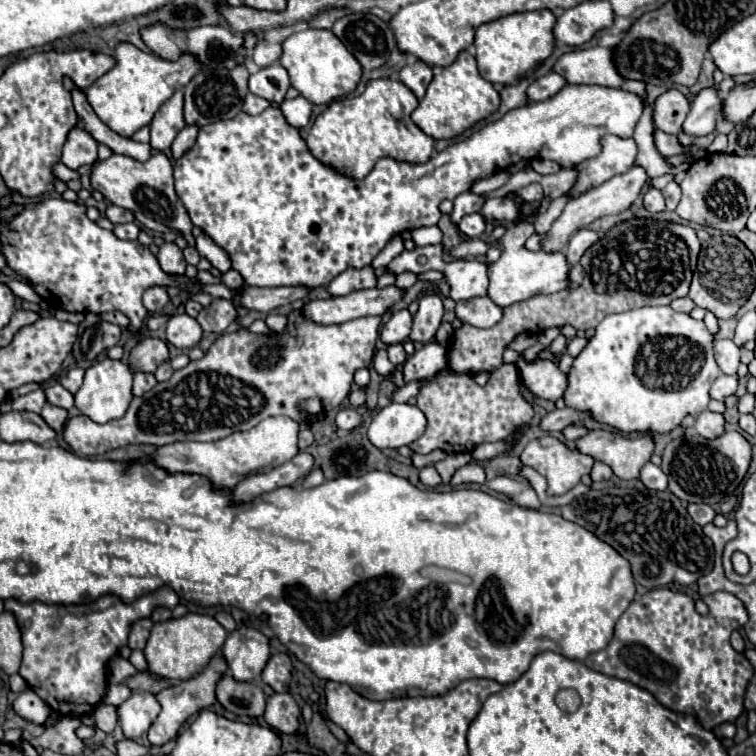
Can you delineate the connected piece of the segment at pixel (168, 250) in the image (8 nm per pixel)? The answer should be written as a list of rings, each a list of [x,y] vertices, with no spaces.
[[[163,243],[159,247],[157,261],[159,261],[161,269],[169,275],[183,275],[185,267],[187,267],[181,249],[177,249],[177,245],[173,245],[173,243]]]

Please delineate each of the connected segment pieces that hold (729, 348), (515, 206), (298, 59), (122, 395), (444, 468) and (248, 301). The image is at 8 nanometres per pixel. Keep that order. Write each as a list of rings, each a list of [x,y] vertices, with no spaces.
[[[715,339],[715,361],[725,375],[735,375],[739,367],[739,347],[731,339]]]
[[[491,197],[487,199],[487,203],[481,209],[481,215],[487,221],[493,219],[507,219],[507,221],[515,221],[519,217],[521,205],[517,201],[511,201],[509,197]]]
[[[303,29],[287,37],[281,45],[283,53],[279,63],[287,69],[291,87],[295,87],[311,103],[331,103],[355,91],[361,79],[361,65],[357,65],[357,59],[345,49],[345,45],[341,45],[341,41],[337,41],[333,31]]]
[[[103,359],[97,365],[91,365],[85,371],[85,381],[81,385],[81,389],[73,395],[75,397],[75,407],[87,415],[89,419],[97,421],[97,423],[105,423],[117,417],[123,417],[133,393],[131,393],[131,381],[133,381],[133,373],[129,373],[129,367],[123,361],[113,361],[113,359]]]
[[[455,453],[455,455],[447,455],[443,461],[437,461],[437,463],[435,463],[435,469],[439,471],[443,483],[449,483],[451,477],[453,477],[453,473],[455,473],[459,467],[463,467],[463,465],[467,465],[467,463],[471,463],[471,461],[473,461],[473,459],[471,459],[471,453]]]
[[[239,287],[233,289],[233,299],[239,301],[241,307],[249,311],[263,311],[269,313],[281,305],[289,305],[297,299],[307,297],[309,289],[289,289],[289,287],[273,287],[273,289],[263,289],[263,287]]]

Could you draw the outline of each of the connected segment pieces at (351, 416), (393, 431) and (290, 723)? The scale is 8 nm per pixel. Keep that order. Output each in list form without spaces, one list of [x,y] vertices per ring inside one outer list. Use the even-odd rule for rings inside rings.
[[[341,409],[335,423],[339,429],[355,429],[361,423],[361,415],[355,409]]]
[[[409,403],[383,407],[369,425],[369,441],[379,449],[399,449],[423,435],[427,419],[423,411]]]
[[[273,693],[265,699],[265,721],[279,733],[295,733],[301,711],[289,693]]]

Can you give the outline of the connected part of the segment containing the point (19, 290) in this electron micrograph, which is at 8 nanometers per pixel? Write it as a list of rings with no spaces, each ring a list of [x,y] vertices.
[[[14,280],[10,282],[5,282],[5,284],[13,291],[13,293],[17,297],[23,300],[27,300],[33,303],[40,303],[42,301],[42,298],[39,295],[37,295],[37,293],[35,293],[30,283],[27,284]]]

